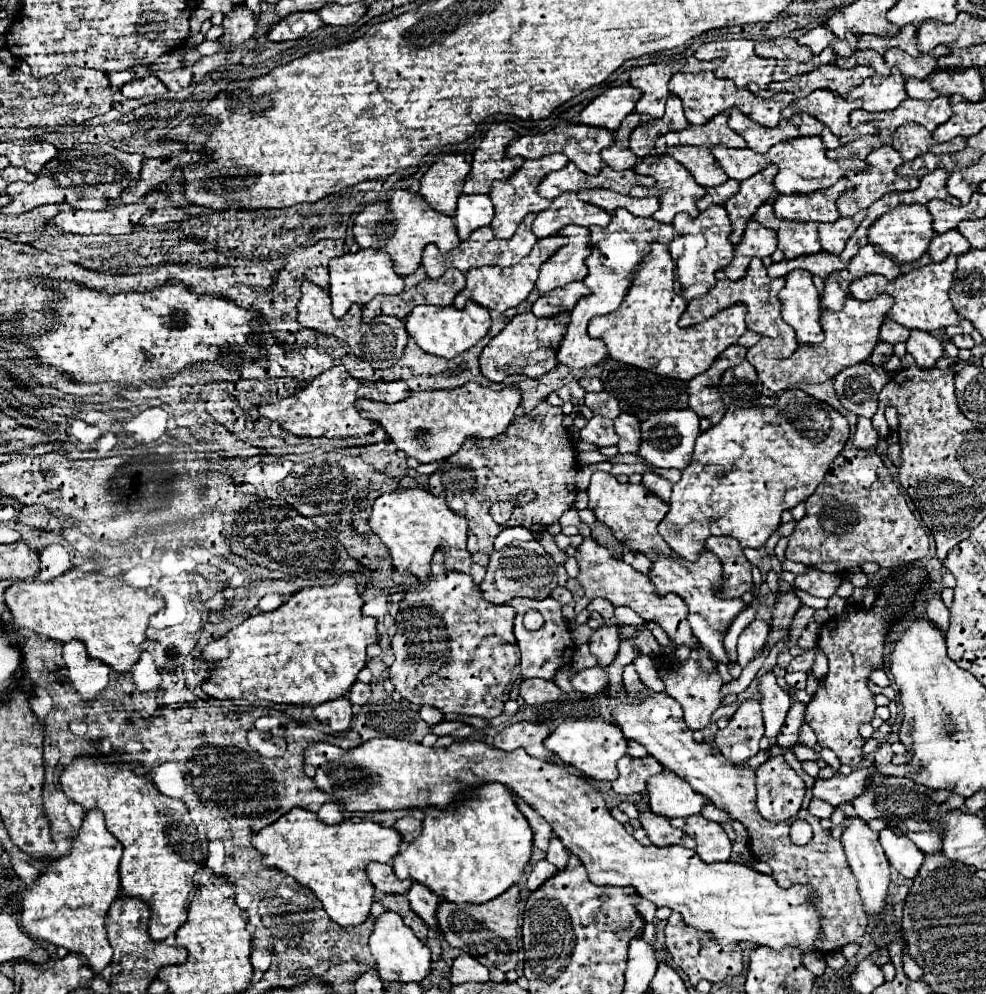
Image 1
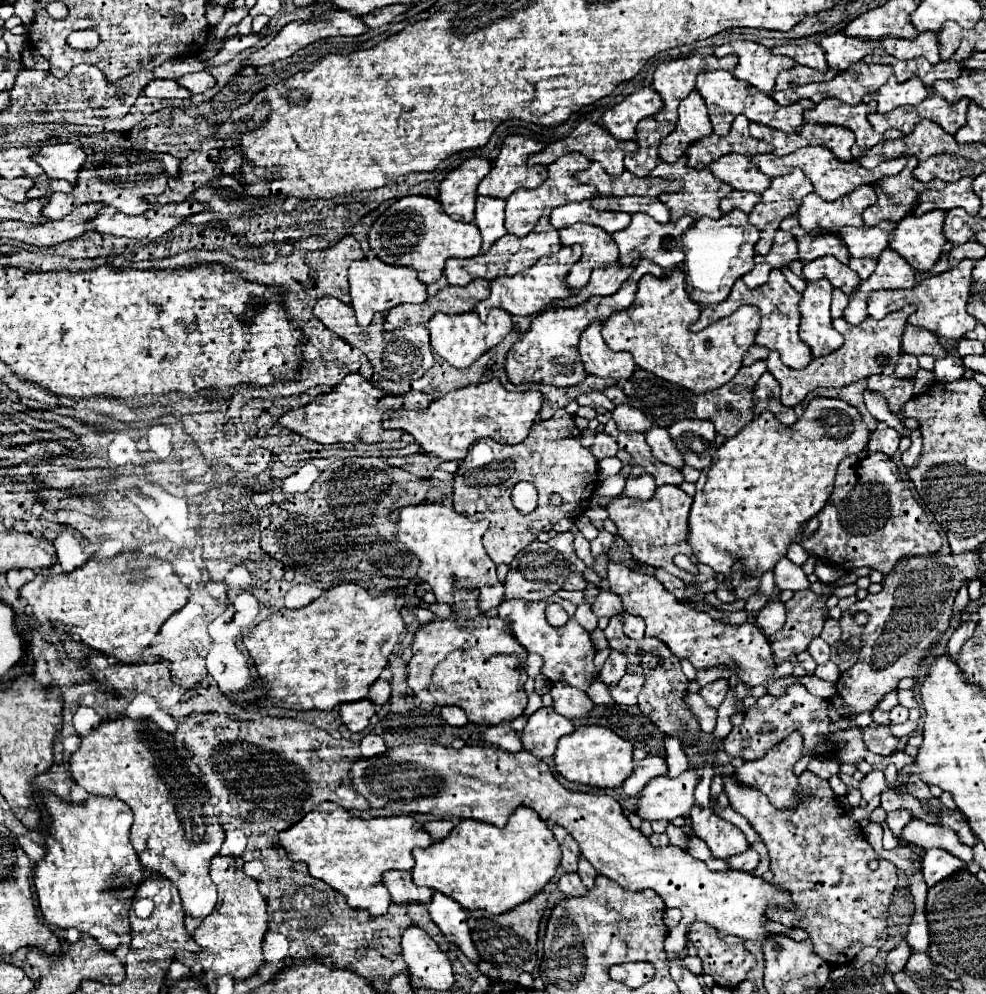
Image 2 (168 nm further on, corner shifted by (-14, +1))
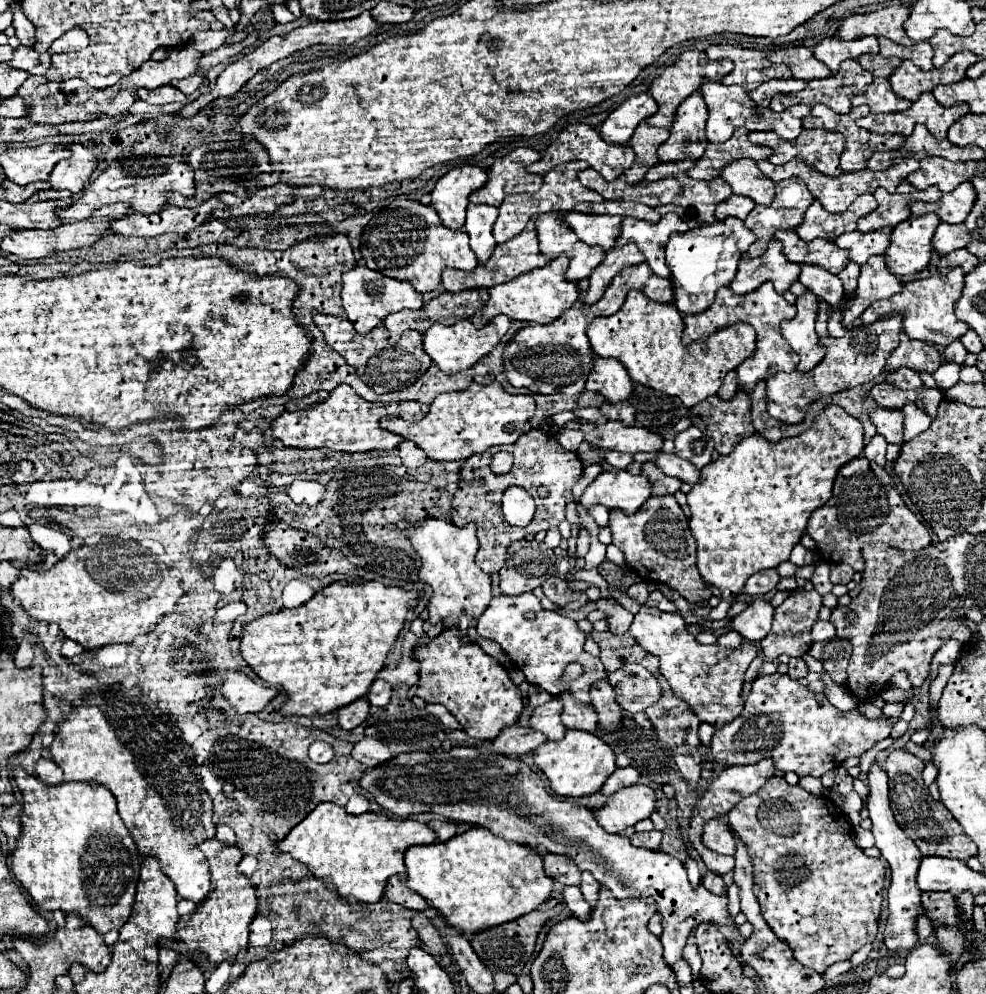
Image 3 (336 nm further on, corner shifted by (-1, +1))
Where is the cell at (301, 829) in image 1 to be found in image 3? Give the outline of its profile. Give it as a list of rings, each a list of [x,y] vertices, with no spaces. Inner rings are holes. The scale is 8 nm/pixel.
[[[319,803],[299,825],[287,833],[287,837],[279,843],[279,849],[291,853],[293,859],[307,865],[315,879],[333,883],[339,891],[339,897],[377,903],[383,895],[387,879],[405,871],[403,853],[411,845],[427,845],[433,841],[435,833],[425,823],[377,813],[349,815],[337,803]]]

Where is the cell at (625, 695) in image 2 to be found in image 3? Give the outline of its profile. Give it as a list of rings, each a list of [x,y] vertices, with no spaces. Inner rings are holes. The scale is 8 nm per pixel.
[[[623,665],[619,671],[609,673],[609,683],[615,687],[621,709],[629,713],[647,709],[661,693],[657,679],[641,665]]]

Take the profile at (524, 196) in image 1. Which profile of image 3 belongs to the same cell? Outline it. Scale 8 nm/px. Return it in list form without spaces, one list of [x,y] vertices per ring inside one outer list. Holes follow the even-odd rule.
[[[569,161],[569,163],[561,163],[557,165],[555,169],[551,169],[547,175],[543,175],[543,185],[537,193],[513,193],[513,195],[507,195],[507,199],[501,203],[499,207],[499,217],[493,225],[493,237],[497,243],[505,243],[509,241],[511,237],[519,235],[527,221],[535,215],[541,215],[541,213],[549,213],[549,211],[571,211],[577,203],[581,201],[595,201],[595,203],[601,203],[603,197],[599,197],[599,193],[583,187],[579,181],[577,181],[577,171],[581,169],[587,169],[587,161]]]

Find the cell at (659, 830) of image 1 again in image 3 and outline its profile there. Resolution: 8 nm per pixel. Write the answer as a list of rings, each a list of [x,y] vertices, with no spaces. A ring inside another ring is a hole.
[[[707,871],[707,873],[703,875],[701,883],[703,883],[709,891],[713,891],[713,893],[723,893],[723,891],[725,891],[725,881],[723,881],[723,877],[717,875],[717,873],[713,873],[713,871]]]

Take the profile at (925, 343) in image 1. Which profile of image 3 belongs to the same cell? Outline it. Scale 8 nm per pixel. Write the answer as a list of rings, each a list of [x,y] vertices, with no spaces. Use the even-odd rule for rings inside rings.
[[[943,363],[933,373],[933,379],[937,381],[939,389],[949,389],[949,387],[953,387],[959,381],[959,371],[961,371],[959,363]]]

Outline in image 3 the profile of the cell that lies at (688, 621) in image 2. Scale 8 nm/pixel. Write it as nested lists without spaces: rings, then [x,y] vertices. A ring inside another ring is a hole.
[[[646,582],[631,585],[627,595],[641,603],[629,633],[645,651],[659,657],[661,661],[659,671],[669,681],[671,689],[675,689],[675,693],[679,693],[679,697],[691,705],[699,721],[707,721],[713,727],[721,727],[723,723],[735,719],[743,709],[743,699],[741,699],[743,675],[749,663],[759,653],[757,645],[751,641],[743,641],[737,649],[725,649],[717,643],[701,645],[695,639],[695,635],[687,631],[685,619],[679,613],[665,613],[665,611],[659,611],[657,607],[645,605],[645,599],[649,596]]]

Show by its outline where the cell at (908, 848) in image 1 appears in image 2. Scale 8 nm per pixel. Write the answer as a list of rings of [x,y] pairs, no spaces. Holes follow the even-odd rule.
[[[928,849],[922,859],[922,875],[928,887],[948,879],[952,873],[968,869],[968,863],[944,849]]]

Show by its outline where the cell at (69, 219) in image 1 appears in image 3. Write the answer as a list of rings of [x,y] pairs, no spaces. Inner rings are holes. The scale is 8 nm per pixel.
[[[211,197],[193,209],[167,205],[161,211],[151,215],[129,213],[125,217],[109,221],[109,225],[111,225],[111,233],[123,237],[133,237],[133,235],[155,237],[161,233],[189,233],[193,227],[201,225],[211,215],[213,209],[223,209],[223,207],[225,205],[217,197]]]

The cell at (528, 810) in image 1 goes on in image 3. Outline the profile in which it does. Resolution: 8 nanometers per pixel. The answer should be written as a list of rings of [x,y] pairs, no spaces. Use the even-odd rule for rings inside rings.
[[[545,853],[543,855],[543,867],[549,877],[563,885],[579,885],[581,871],[577,869],[575,861],[567,855],[555,855],[555,853]]]

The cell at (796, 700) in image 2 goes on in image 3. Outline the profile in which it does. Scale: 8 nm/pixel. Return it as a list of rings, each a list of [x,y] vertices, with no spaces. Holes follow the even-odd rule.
[[[787,673],[757,677],[743,711],[719,727],[711,739],[711,757],[721,765],[747,765],[763,757],[775,757],[779,771],[795,771],[799,777],[821,777],[839,767],[847,757],[859,757],[877,741],[889,737],[891,723],[865,719],[857,709],[841,713],[823,693],[811,693]]]

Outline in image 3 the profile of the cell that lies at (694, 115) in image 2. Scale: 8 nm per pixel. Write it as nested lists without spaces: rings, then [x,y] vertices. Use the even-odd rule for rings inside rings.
[[[695,91],[683,101],[683,105],[677,107],[671,135],[657,149],[659,161],[699,159],[707,147],[705,121],[707,105],[703,105],[703,97],[699,97],[699,91]]]

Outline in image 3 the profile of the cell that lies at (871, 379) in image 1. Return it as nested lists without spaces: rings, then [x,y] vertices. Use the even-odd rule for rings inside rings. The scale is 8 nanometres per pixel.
[[[877,383],[871,389],[871,397],[875,397],[875,401],[885,407],[885,409],[899,409],[903,407],[907,401],[915,401],[915,393],[909,391],[901,391],[889,383]]]

